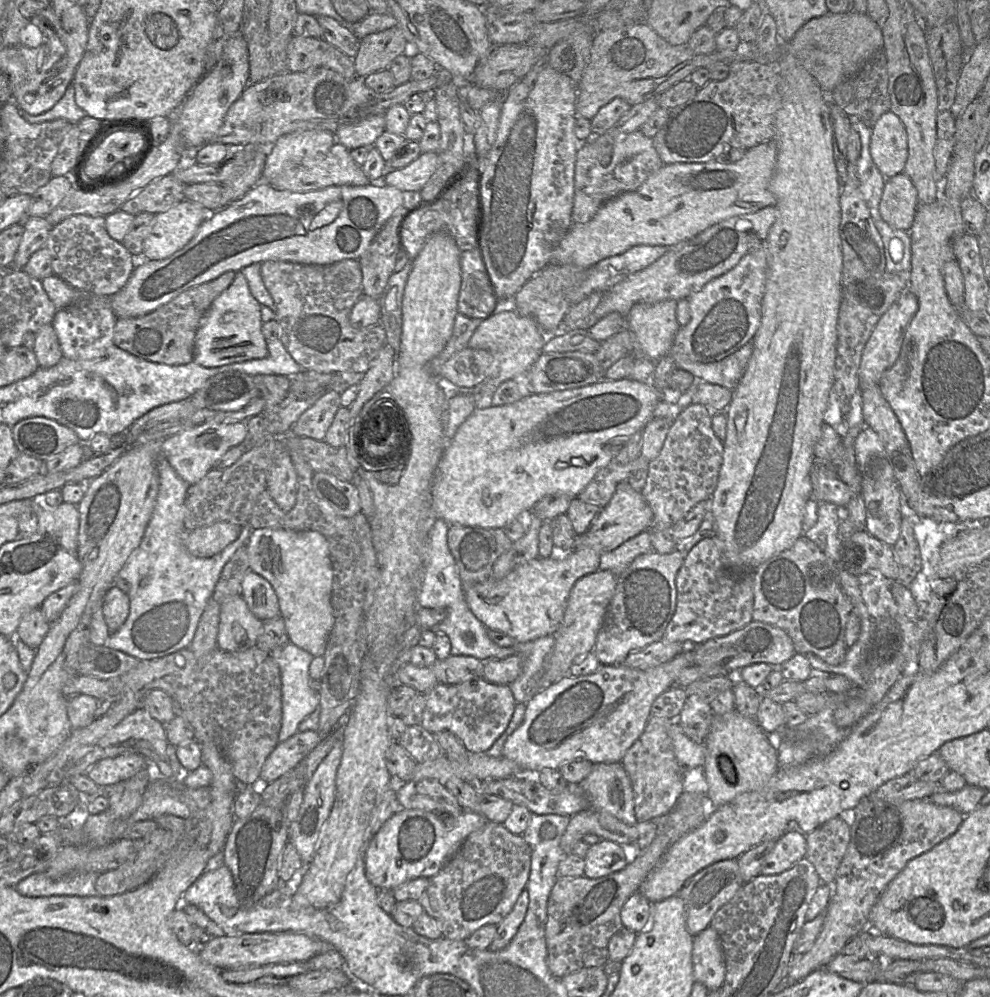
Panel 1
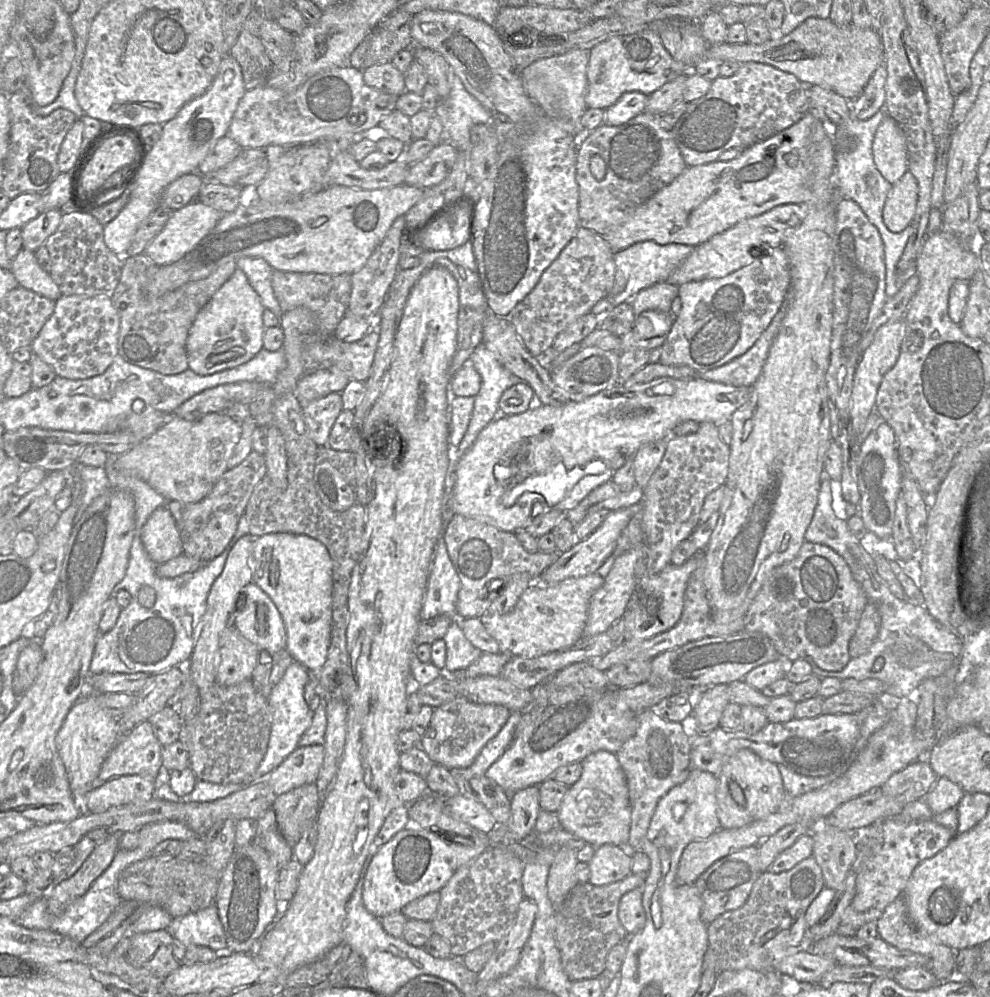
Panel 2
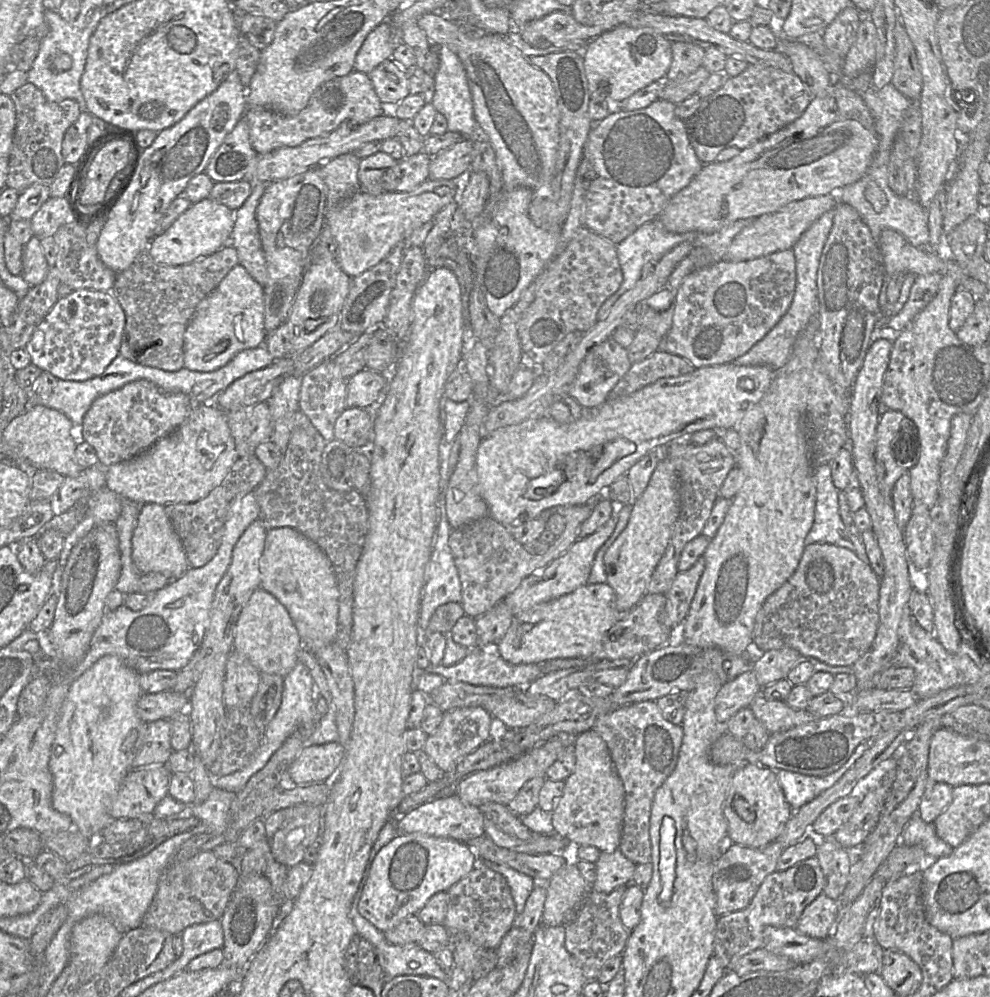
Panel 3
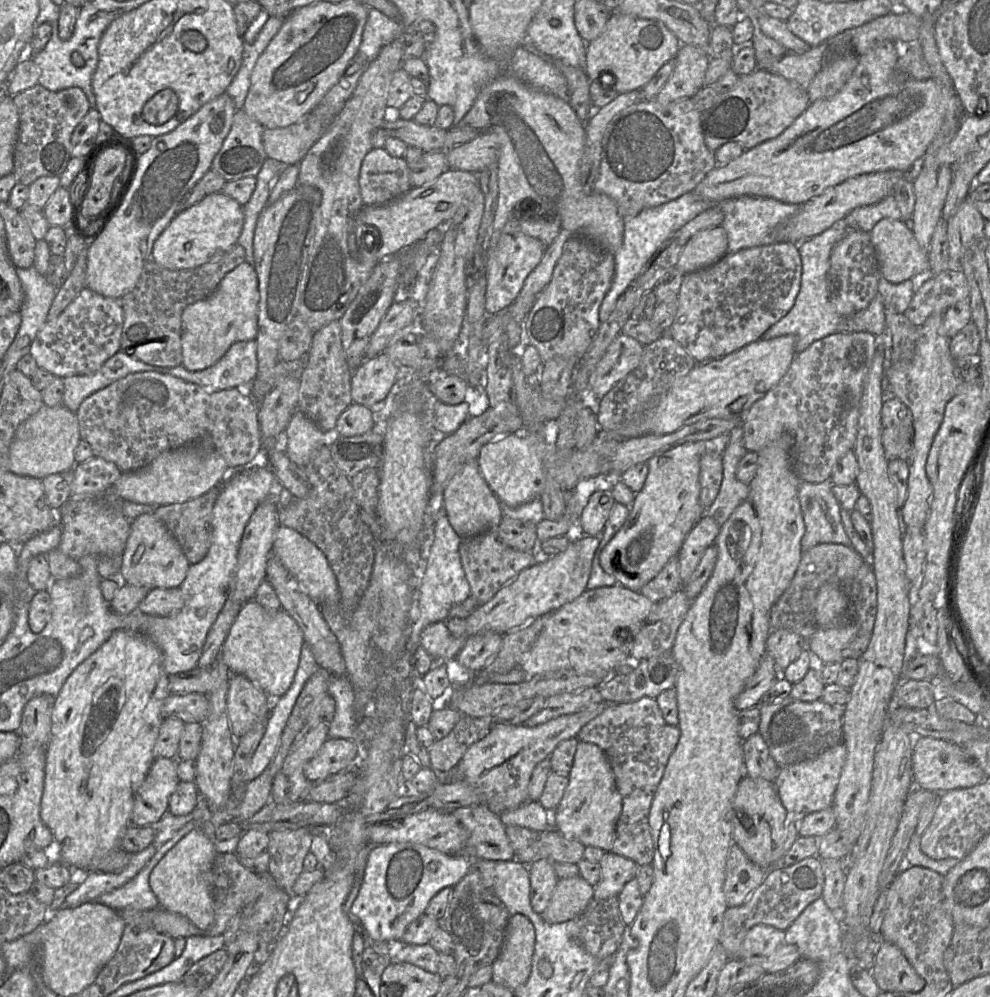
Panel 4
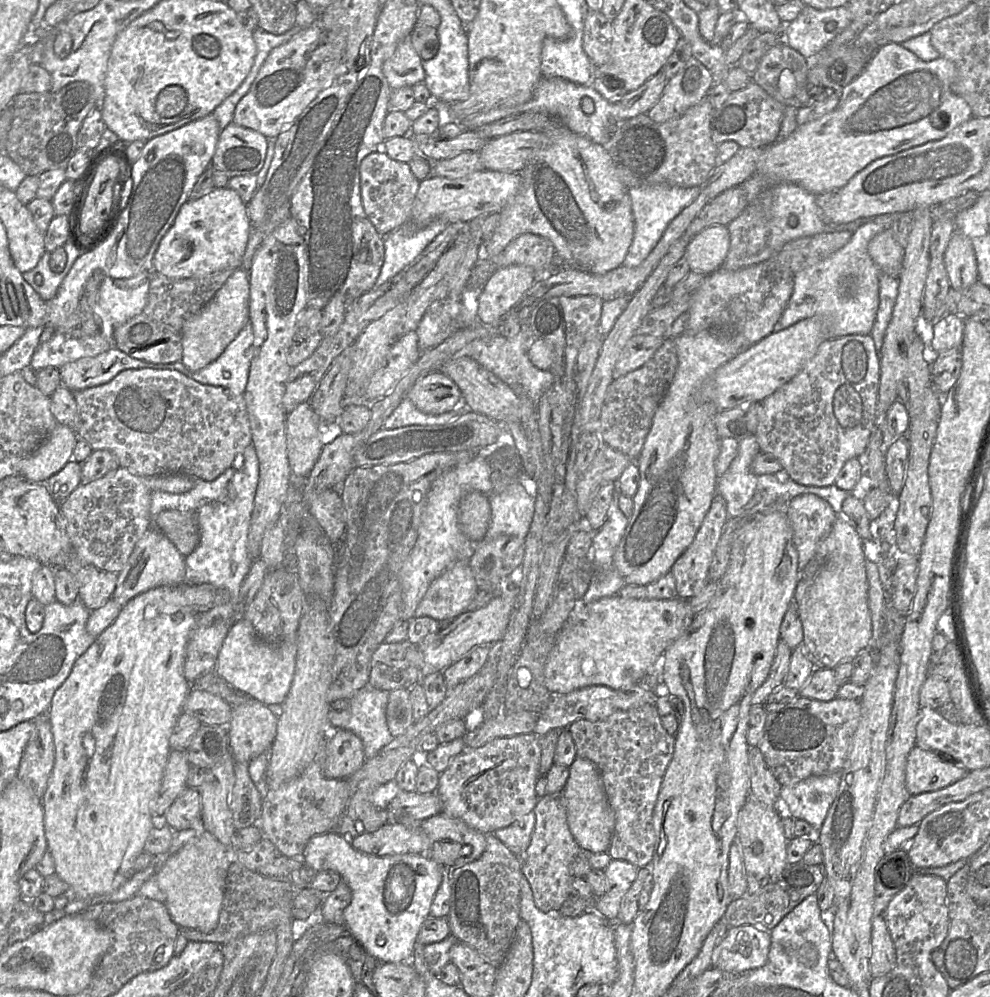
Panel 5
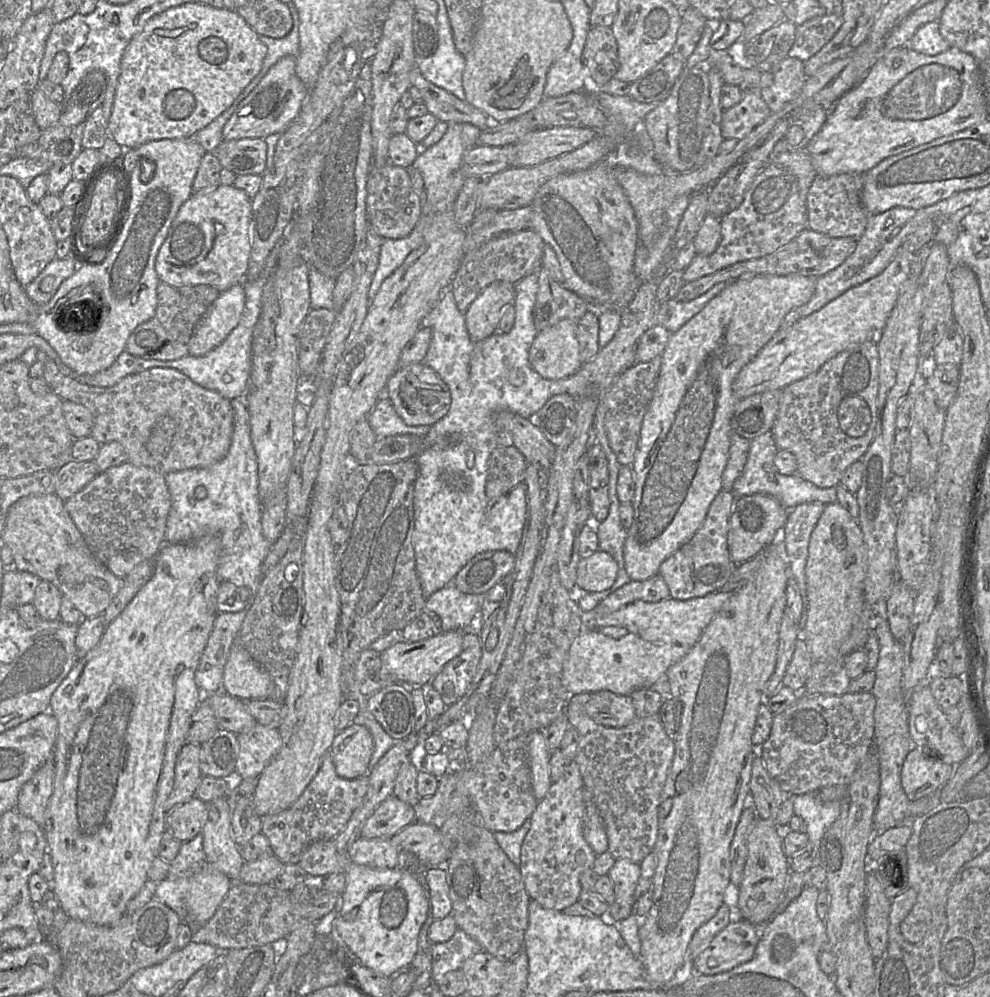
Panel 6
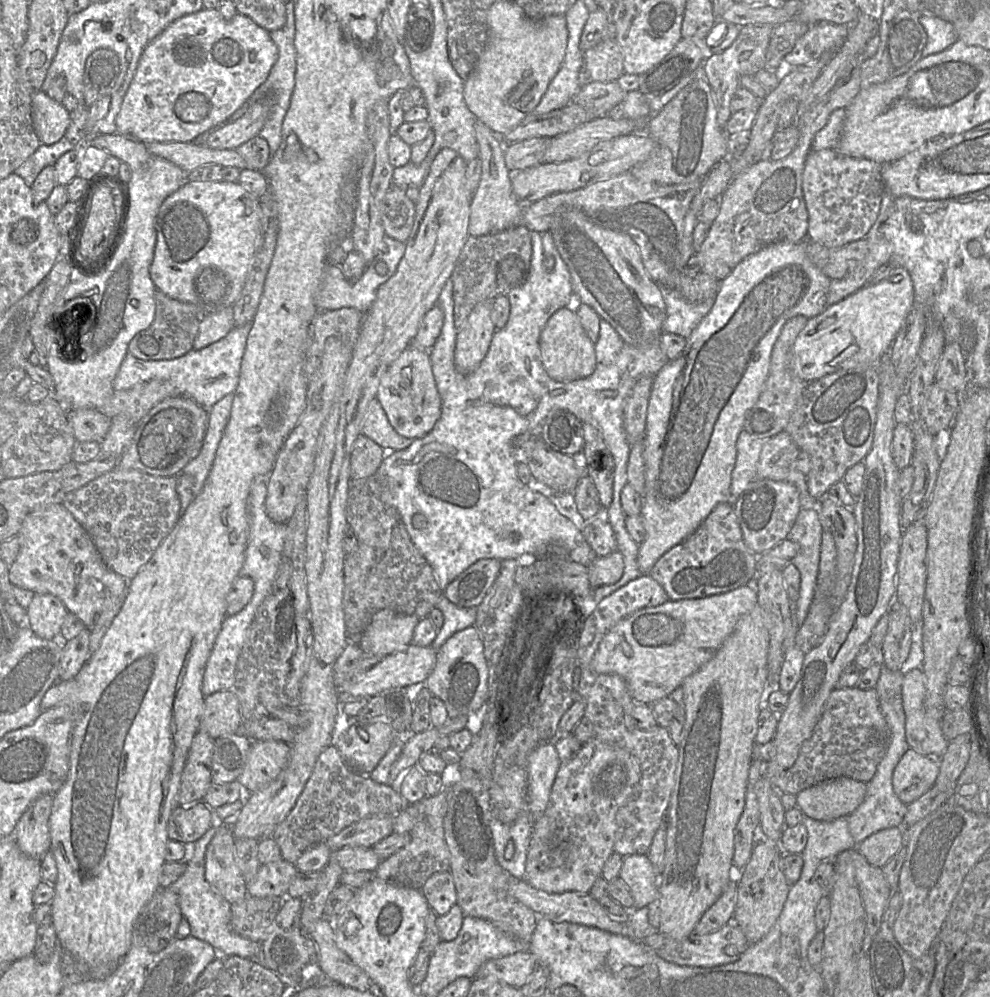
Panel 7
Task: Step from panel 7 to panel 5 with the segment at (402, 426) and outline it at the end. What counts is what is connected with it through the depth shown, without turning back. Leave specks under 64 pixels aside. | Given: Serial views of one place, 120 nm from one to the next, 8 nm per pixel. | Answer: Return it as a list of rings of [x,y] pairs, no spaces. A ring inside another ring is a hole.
[[[440,371],[422,375],[410,388],[406,398],[419,411],[433,415],[456,409],[464,399],[457,384]]]

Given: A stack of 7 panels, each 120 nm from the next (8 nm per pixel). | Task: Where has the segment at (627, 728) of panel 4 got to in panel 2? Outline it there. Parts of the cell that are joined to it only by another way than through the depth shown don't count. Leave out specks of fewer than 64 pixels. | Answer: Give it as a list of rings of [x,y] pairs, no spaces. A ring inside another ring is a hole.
[[[645,709],[638,713],[638,727],[634,735],[623,743],[615,755],[626,777],[631,811],[626,845],[637,851],[659,800],[689,776],[690,729],[684,723],[667,721],[652,709]]]

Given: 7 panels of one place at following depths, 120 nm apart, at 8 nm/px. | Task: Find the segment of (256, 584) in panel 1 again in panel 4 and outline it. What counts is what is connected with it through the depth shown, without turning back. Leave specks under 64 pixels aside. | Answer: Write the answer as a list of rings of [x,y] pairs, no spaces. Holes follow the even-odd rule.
[[[251,599],[242,605],[222,647],[220,659],[231,673],[244,675],[268,697],[279,699],[292,684],[303,644],[302,630],[285,610],[270,612]]]

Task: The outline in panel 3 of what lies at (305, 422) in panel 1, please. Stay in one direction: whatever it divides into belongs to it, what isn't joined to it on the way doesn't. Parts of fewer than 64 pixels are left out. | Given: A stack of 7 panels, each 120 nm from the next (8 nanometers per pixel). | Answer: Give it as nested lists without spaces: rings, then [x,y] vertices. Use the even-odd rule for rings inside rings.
[[[332,358],[322,362],[315,368],[306,372],[301,377],[301,389],[299,396],[299,409],[310,420],[312,425],[318,430],[325,441],[334,439],[334,426],[338,417],[347,408],[346,406],[347,380],[341,375],[339,367]]]

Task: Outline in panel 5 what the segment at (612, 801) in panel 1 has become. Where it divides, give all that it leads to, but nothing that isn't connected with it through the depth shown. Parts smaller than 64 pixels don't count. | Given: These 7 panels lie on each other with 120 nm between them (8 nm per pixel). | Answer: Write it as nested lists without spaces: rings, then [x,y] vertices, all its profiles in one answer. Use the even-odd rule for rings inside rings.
[[[577,756],[569,767],[569,772],[569,778],[564,787],[564,805],[569,830],[581,849],[590,853],[608,852],[615,827],[615,813],[605,794],[599,770],[589,759]]]

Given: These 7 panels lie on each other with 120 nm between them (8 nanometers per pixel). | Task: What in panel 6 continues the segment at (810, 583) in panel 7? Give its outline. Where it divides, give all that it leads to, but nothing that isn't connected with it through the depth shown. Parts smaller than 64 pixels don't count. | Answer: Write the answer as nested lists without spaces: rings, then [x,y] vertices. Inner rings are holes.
[[[808,502],[789,510],[787,521],[781,532],[785,547],[785,558],[800,588],[803,611],[798,624],[800,635],[806,621],[807,594],[805,568],[809,553],[811,534],[822,515],[825,504]]]

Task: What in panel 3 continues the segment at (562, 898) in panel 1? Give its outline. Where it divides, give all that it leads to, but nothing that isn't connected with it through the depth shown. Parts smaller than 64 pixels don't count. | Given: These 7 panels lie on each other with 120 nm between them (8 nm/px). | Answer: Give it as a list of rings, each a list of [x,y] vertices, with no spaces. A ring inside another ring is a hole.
[[[627,886],[608,893],[591,890],[579,906],[574,918],[565,925],[565,948],[573,956],[587,981],[597,979],[602,966],[612,957],[622,955],[630,931],[620,919],[619,907]]]

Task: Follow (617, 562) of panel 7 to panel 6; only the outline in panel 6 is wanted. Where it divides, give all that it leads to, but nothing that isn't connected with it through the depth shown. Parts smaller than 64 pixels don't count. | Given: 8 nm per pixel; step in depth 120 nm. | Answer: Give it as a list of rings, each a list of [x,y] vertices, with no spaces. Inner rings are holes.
[[[597,550],[583,556],[577,569],[577,588],[587,592],[610,589],[616,581],[618,570],[616,560],[608,552]]]

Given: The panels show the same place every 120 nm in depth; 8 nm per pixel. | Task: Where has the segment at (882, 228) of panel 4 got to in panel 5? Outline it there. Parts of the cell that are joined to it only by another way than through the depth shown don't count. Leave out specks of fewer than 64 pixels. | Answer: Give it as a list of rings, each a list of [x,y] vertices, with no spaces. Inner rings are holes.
[[[892,229],[874,236],[868,244],[868,253],[881,272],[891,277],[899,277],[905,248],[896,241]]]

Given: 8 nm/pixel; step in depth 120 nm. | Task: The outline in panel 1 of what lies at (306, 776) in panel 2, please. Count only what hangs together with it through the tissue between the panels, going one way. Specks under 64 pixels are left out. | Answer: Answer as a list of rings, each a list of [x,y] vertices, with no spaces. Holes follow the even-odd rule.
[[[317,731],[296,732],[283,742],[279,742],[265,760],[259,775],[261,784],[268,784],[296,767],[323,737]]]

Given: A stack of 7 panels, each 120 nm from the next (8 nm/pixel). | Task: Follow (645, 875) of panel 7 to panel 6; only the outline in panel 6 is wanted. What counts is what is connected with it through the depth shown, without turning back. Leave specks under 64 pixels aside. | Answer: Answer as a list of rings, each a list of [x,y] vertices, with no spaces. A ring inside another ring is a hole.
[[[617,859],[608,875],[614,884],[615,900],[608,907],[606,919],[619,923],[635,912],[634,892],[640,878],[640,864]]]

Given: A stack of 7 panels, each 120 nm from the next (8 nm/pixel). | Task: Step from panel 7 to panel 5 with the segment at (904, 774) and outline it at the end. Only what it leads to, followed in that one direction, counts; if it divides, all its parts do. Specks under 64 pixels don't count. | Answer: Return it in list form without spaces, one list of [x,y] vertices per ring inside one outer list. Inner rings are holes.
[[[914,746],[907,756],[905,768],[905,784],[909,795],[917,795],[925,792],[932,792],[951,785],[962,779],[968,771],[953,763],[953,758],[949,762],[944,761],[940,756],[946,753],[936,753]]]

